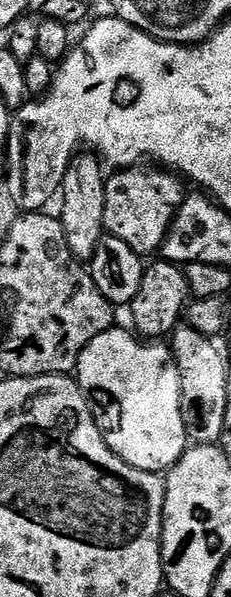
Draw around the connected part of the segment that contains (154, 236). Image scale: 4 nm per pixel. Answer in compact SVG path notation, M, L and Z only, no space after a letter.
M138 165L110 174L105 181L103 209L106 232L131 245L133 252L139 256L156 256L185 199L187 187L184 186L186 184L174 172L154 169L149 165Z

